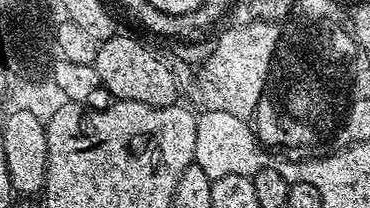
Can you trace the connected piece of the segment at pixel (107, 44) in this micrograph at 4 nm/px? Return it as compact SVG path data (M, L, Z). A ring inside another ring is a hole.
M115 35L101 42L93 66L98 84L110 92L111 98L149 105L173 105L179 100L177 79L165 60L161 56L158 58L152 50L145 49L134 37Z

